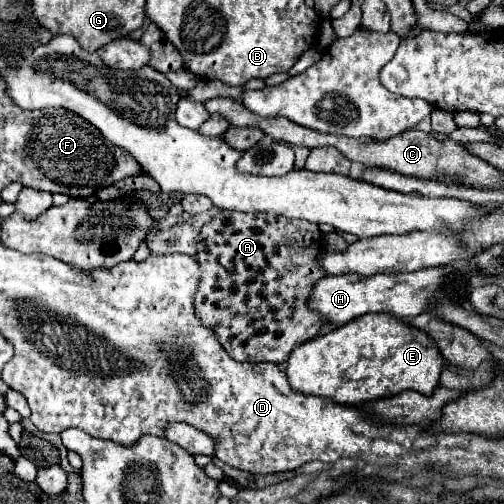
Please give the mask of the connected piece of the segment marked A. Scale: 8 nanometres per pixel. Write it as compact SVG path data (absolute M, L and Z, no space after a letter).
M222 211L202 227L196 255L202 265L202 279L196 293L196 307L200 307L204 323L216 331L222 347L234 361L282 363L296 345L318 335L324 323L304 307L304 299L308 299L308 287L324 277L312 267L312 259L320 251L324 251L324 237L318 231L318 225L302 219Z

